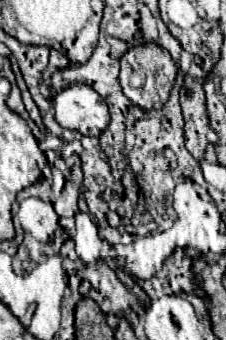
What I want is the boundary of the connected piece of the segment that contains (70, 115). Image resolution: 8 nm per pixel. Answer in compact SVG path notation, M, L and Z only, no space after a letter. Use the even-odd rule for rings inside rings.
M69 84L53 96L55 120L63 128L77 130L87 136L99 136L109 124L105 100L85 84Z

